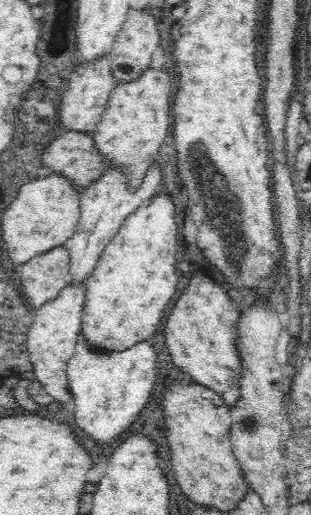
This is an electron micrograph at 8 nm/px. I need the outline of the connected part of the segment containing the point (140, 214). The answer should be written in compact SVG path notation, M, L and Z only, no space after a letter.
M157 192L147 204L139 205L122 220L117 234L109 240L105 250L101 252L93 272L87 277L87 294L85 294L85 310L81 320L81 333L88 344L101 349L124 349L133 340L141 340L141 336L151 336L161 318L165 316L167 304L177 290L177 212L171 196L165 192Z

